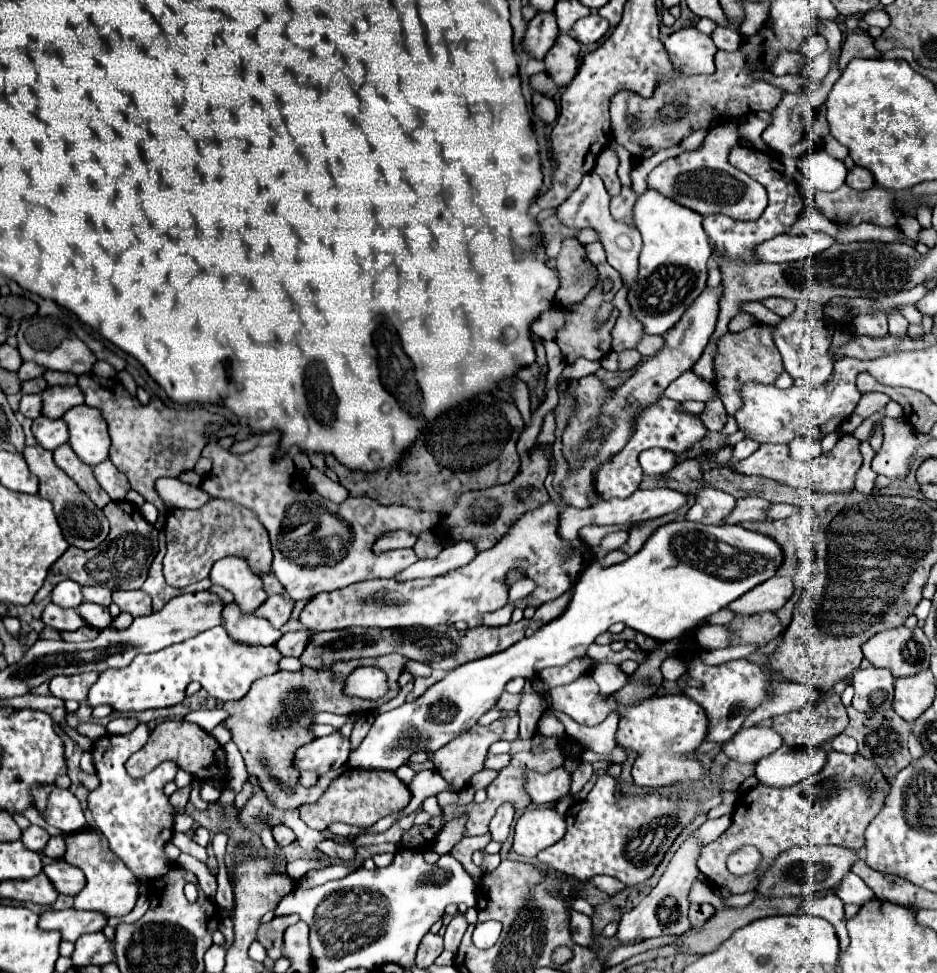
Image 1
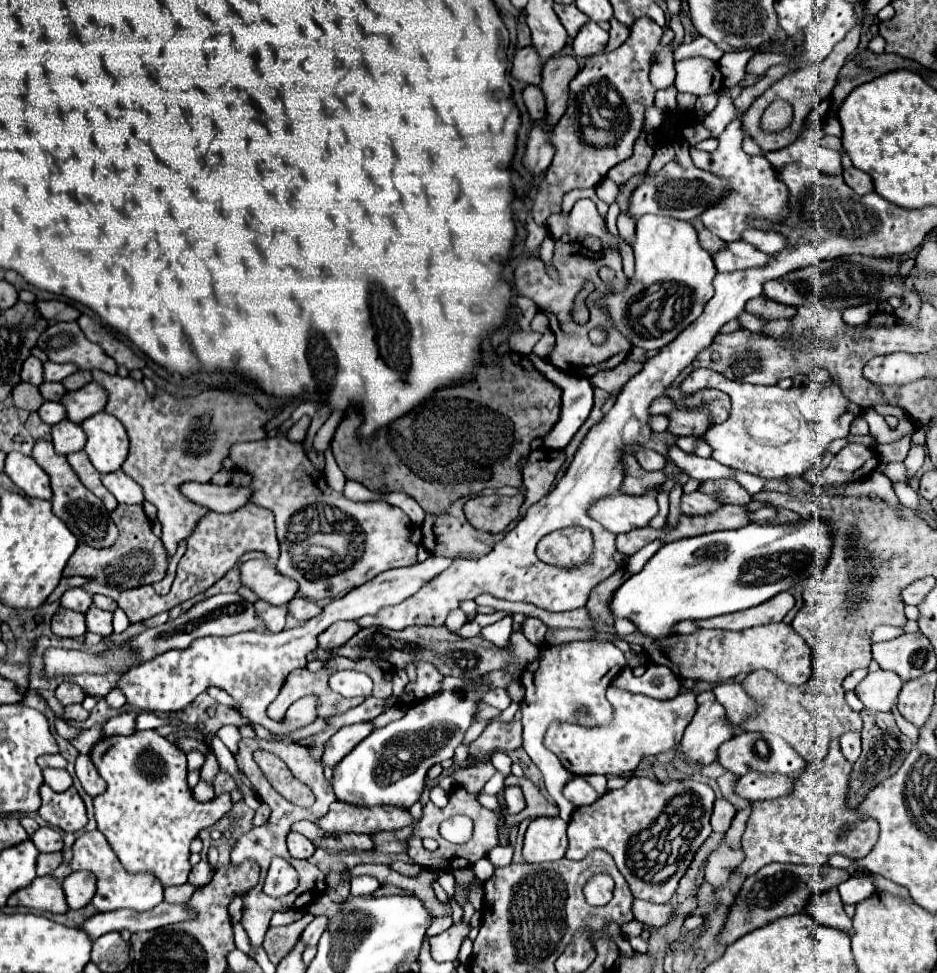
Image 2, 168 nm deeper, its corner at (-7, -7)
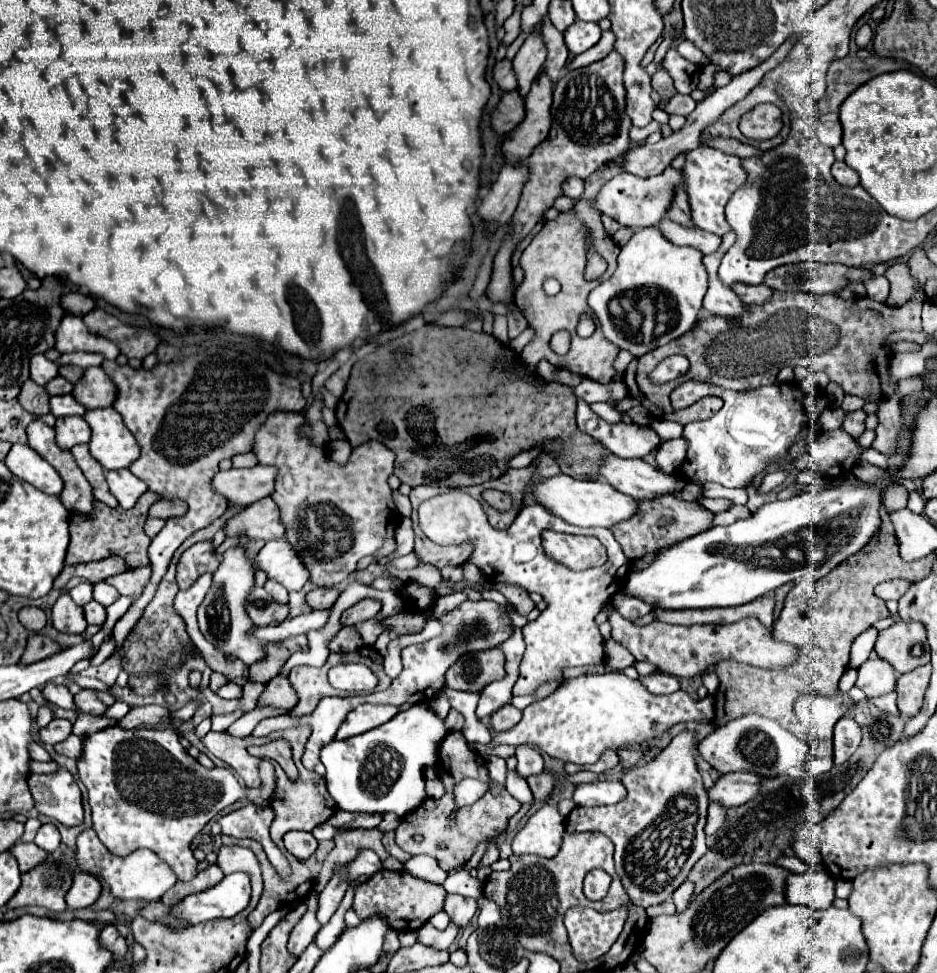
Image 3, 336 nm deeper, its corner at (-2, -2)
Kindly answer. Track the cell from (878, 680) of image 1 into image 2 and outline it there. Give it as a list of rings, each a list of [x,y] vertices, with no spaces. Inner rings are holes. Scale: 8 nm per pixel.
[[[875,671],[869,673],[857,687],[855,693],[865,705],[865,709],[871,711],[891,711],[897,703],[897,695],[901,691],[903,681],[893,671]]]

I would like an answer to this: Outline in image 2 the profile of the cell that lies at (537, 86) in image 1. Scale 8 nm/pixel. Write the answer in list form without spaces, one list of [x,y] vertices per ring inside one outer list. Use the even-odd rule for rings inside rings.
[[[527,85],[525,91],[523,91],[523,99],[525,99],[525,105],[527,105],[529,115],[531,115],[533,121],[545,119],[545,115],[547,115],[545,95],[543,95],[543,91],[537,85]]]

